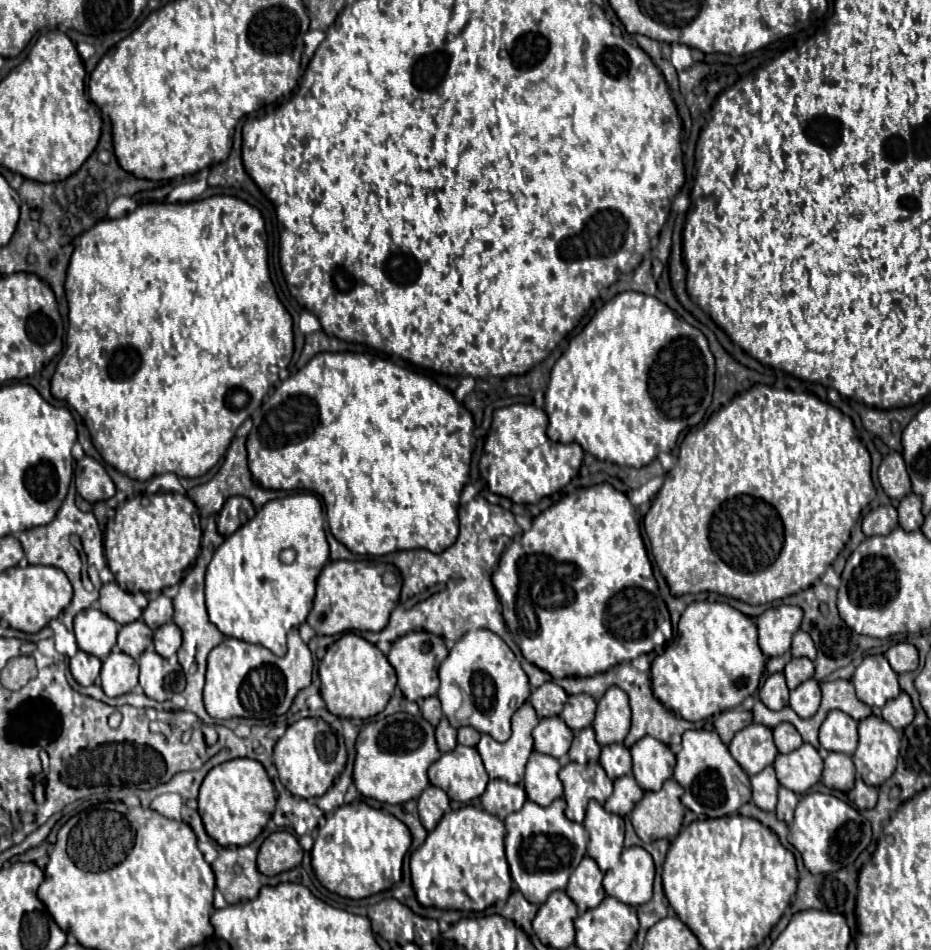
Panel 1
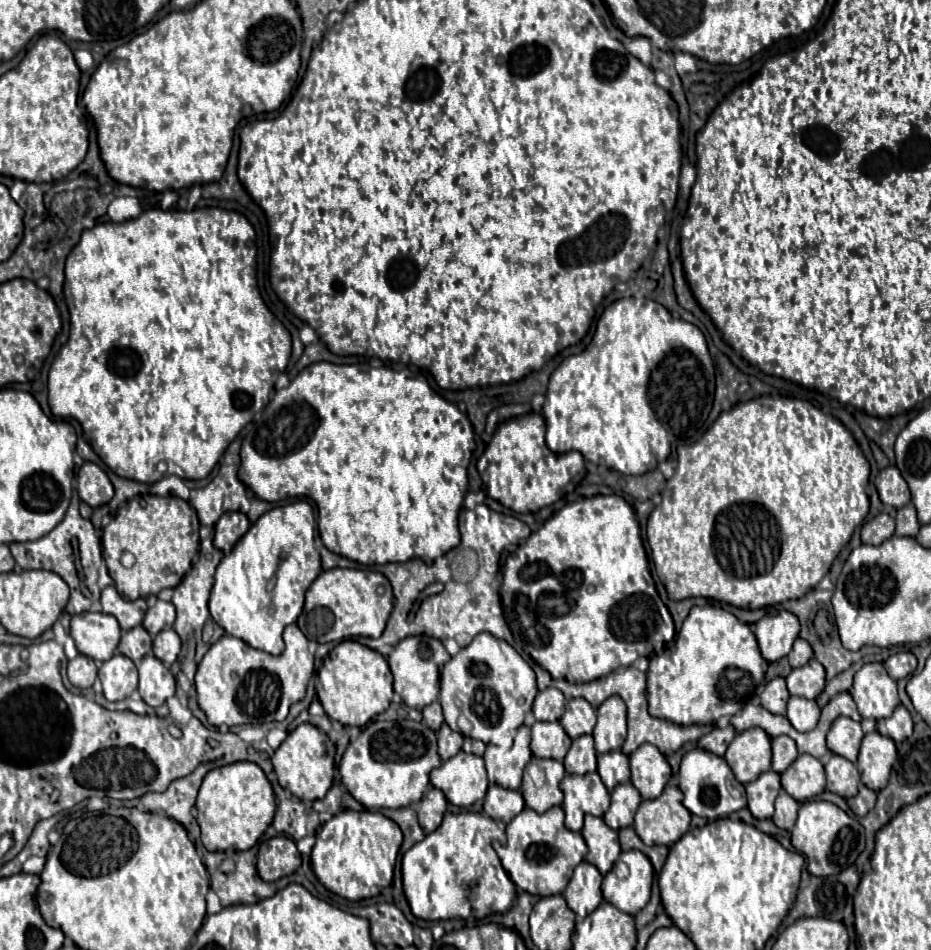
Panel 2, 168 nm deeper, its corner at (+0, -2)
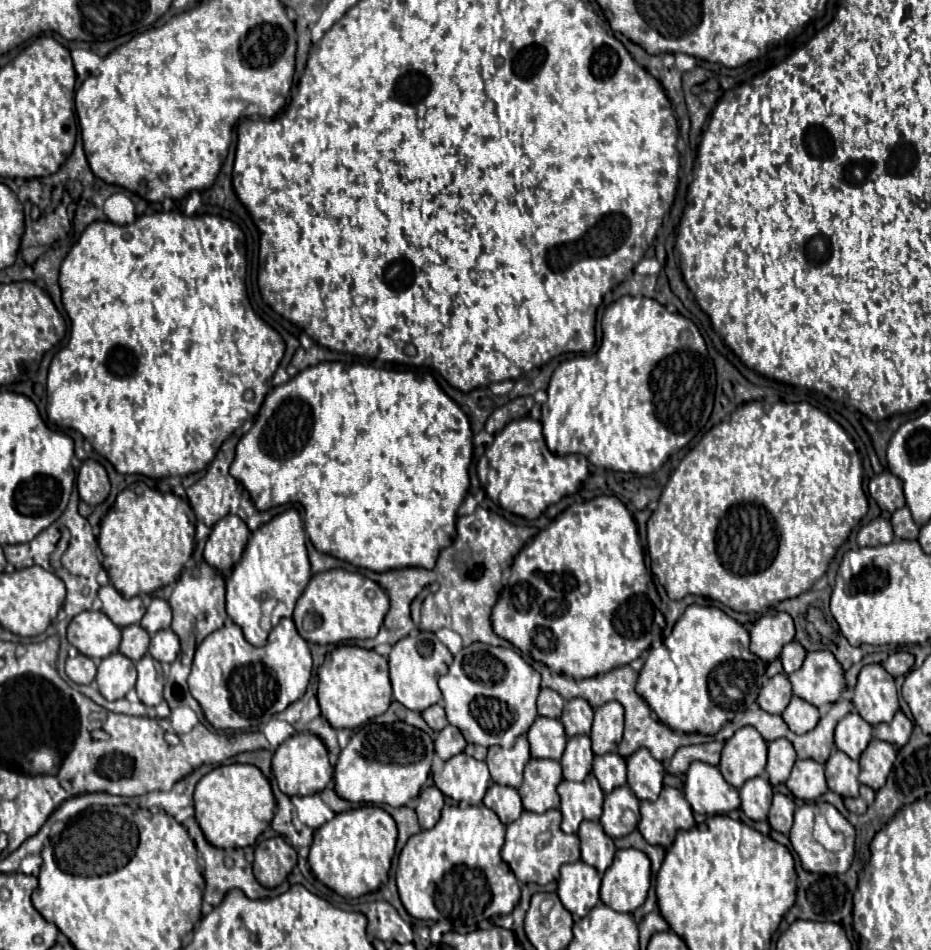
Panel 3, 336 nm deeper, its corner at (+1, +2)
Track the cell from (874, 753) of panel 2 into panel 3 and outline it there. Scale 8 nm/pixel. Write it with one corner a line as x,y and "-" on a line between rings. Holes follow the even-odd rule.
873,738
859,760
859,764
861,764
859,782
877,792
885,784
887,774
893,768
893,762
895,762
895,746
883,742
879,738

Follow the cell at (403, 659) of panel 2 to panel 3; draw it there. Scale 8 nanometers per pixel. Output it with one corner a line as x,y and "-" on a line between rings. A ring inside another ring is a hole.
419,632
417,636
405,636
399,640
389,654
389,672
393,684
393,696
405,708
423,712
425,708
441,702
441,690
437,686
437,676
447,672
447,664
453,656
443,642
433,632

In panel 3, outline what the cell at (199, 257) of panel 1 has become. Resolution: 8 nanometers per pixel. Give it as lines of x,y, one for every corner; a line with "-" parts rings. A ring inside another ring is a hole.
155,212
137,216
133,224
117,226
113,222
93,222
85,228
79,242
69,250
61,264
61,292
63,306
71,320
69,344
55,354
49,366
47,378
47,414
57,426
73,428
81,432
91,446
105,456
119,474
141,474
149,478
187,476
205,470
215,458
221,444
243,426
245,420
257,416
267,392
271,390
271,378
285,354
285,342
277,330
263,322
251,308
245,292
245,246
241,228
213,214
187,216
183,212

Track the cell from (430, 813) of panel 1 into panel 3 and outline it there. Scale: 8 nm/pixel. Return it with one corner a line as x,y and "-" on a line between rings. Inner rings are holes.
427,786
421,790
417,804
415,804
415,812
419,816
419,824
423,830
433,828
439,822
441,816
441,808
443,808
443,794
437,786

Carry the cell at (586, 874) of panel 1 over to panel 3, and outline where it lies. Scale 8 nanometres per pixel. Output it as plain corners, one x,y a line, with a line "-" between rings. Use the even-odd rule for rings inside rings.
583,860
565,864
557,884
557,894
573,916
587,916
587,912
599,902
601,874
589,864
583,864

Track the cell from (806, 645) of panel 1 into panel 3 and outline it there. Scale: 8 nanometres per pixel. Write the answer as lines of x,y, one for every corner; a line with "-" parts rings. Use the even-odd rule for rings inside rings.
793,640
791,644
787,644
787,646
783,648
783,652
781,652
781,662
783,662
785,672
791,674
791,672
795,672
797,668
801,668
805,656
807,656
807,650
805,650
797,640

